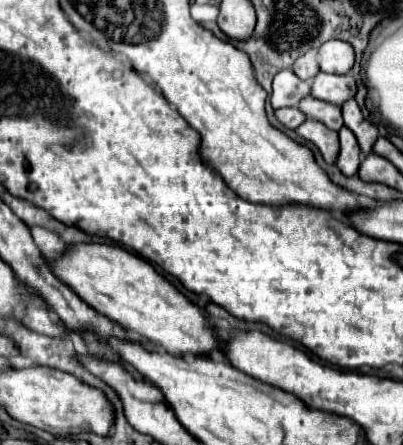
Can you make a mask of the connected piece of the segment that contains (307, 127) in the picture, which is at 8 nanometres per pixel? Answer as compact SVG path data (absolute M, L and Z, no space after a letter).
M305 120L299 128L297 128L297 134L309 142L313 142L327 164L335 164L337 160L337 154L339 154L339 136L337 132L329 130L325 124L317 122L317 120Z

